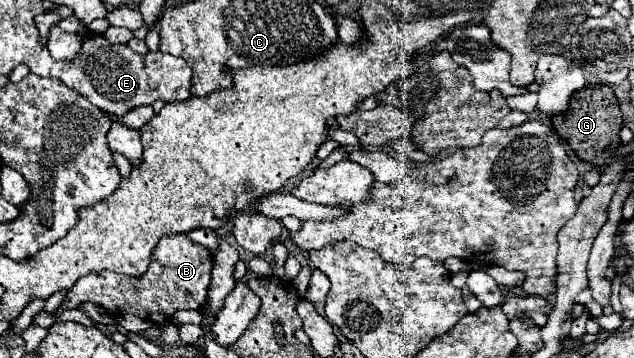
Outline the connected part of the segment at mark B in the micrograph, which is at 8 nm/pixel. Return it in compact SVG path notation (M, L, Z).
M169 235L157 243L151 255L151 265L145 275L129 277L111 271L89 273L71 287L71 291L63 299L63 305L75 309L81 303L91 301L107 309L111 315L115 315L117 309L121 315L131 313L135 317L145 319L147 313L147 317L153 323L165 323L179 309L201 309L207 303L211 269L213 269L213 255L207 247L189 241L185 235Z

